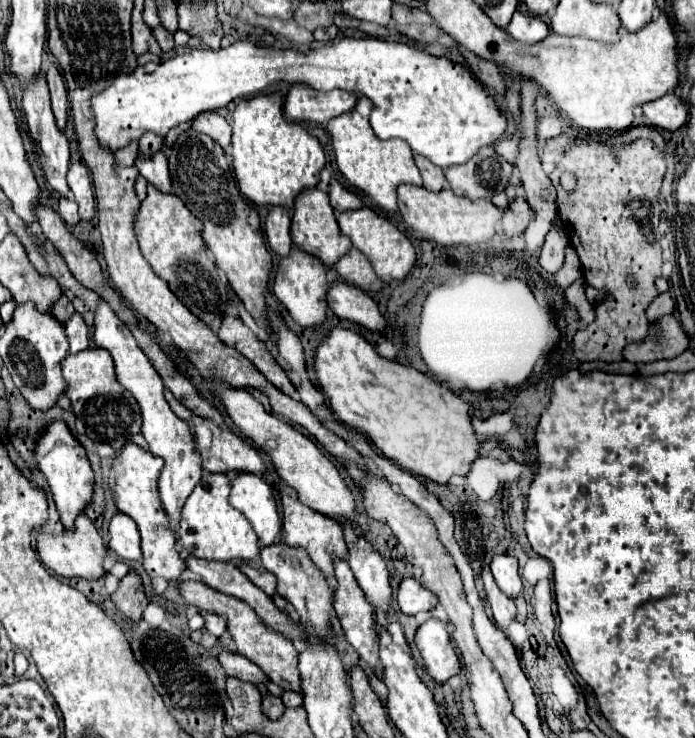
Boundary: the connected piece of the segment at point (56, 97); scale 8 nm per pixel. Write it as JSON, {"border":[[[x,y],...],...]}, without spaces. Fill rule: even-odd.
{"border":[[[53,65],[47,71],[47,83],[49,83],[49,91],[51,91],[51,105],[53,105],[53,113],[55,113],[55,121],[57,127],[63,131],[67,125],[67,89],[63,83],[63,77],[59,73],[59,69]]]}

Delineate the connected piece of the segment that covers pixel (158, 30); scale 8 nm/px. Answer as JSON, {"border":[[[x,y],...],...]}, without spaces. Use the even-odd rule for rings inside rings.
{"border":[[[155,27],[155,29],[153,29],[153,37],[155,37],[157,43],[161,45],[163,53],[171,53],[171,51],[173,51],[173,35],[167,33],[163,27]]]}

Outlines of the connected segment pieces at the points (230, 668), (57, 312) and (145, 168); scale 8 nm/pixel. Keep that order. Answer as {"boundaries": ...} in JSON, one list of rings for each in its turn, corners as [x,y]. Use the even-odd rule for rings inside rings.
{"boundaries":[[[[221,651],[217,655],[219,663],[223,665],[223,669],[227,671],[229,677],[237,677],[241,681],[249,681],[249,683],[267,683],[269,677],[247,657],[241,657],[239,653],[233,651]]],[[[65,295],[53,305],[53,311],[51,311],[51,315],[53,315],[59,323],[65,323],[73,313],[75,313],[75,309],[73,309],[71,301],[69,301]]],[[[159,151],[149,159],[137,157],[135,167],[139,169],[139,173],[151,183],[155,185],[159,191],[169,193],[171,189],[171,177],[169,177],[169,169],[167,169],[167,157]]]]}

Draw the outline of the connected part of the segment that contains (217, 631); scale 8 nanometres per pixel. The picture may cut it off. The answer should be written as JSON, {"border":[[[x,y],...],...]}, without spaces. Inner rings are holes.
{"border":[[[205,613],[205,629],[207,629],[211,635],[221,637],[221,635],[227,631],[227,621],[225,621],[221,615]]]}

